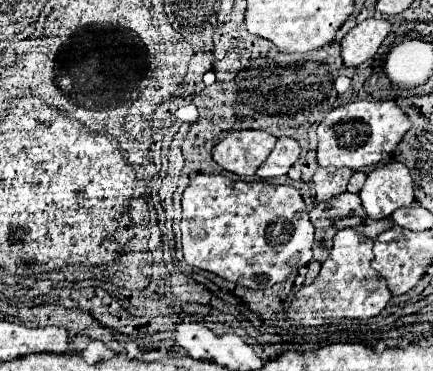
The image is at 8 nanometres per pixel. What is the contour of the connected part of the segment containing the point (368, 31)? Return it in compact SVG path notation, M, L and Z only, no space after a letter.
M369 17L355 25L343 39L341 39L341 57L347 67L357 67L371 59L383 39L389 35L391 23L381 17Z

